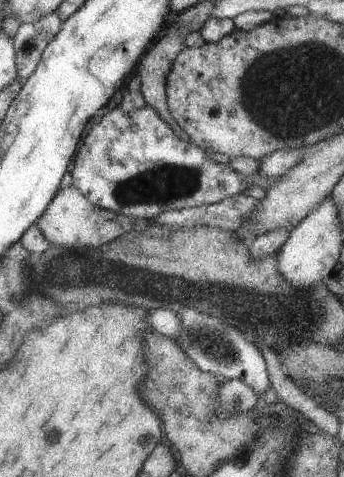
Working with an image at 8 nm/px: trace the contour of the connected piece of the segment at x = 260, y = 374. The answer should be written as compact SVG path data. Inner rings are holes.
M191 308L184 309L180 313L180 319L182 319L182 332L178 345L191 357L201 371L211 372L229 380L244 381L258 395L262 395L271 386L262 353L254 343L250 343L242 333L239 333L239 330L224 326L217 318L212 318Z

